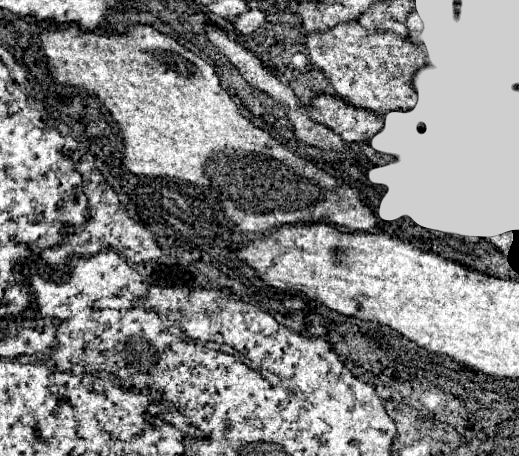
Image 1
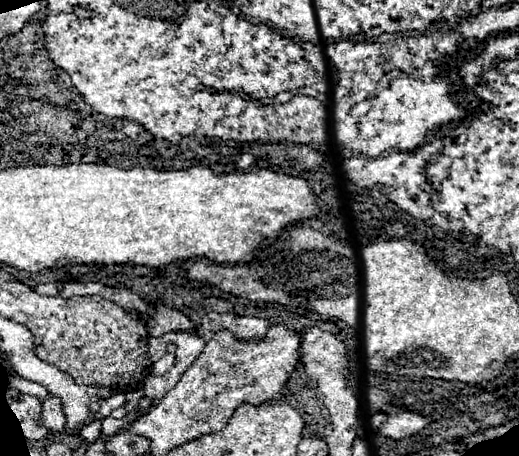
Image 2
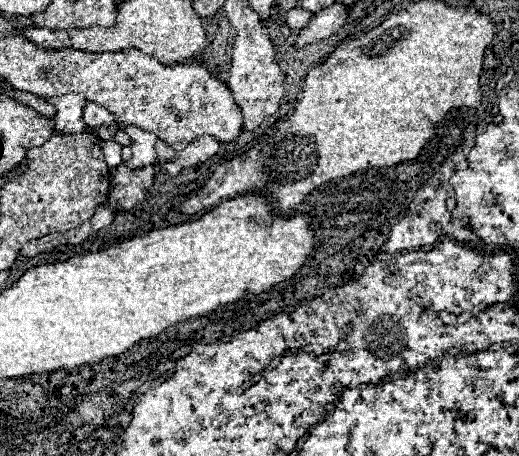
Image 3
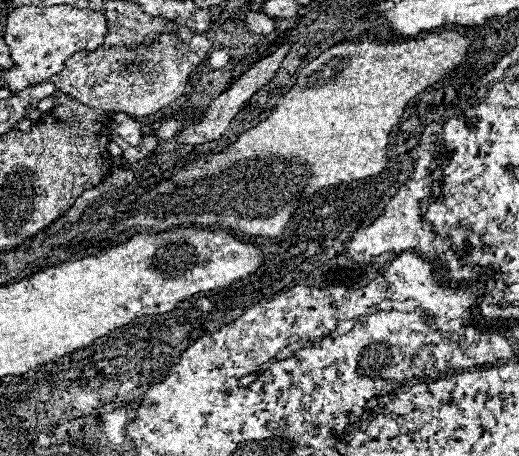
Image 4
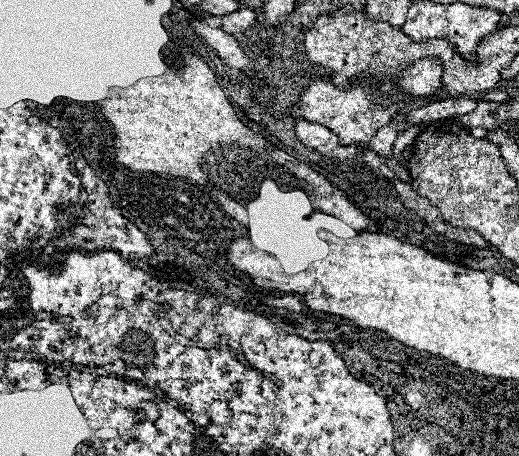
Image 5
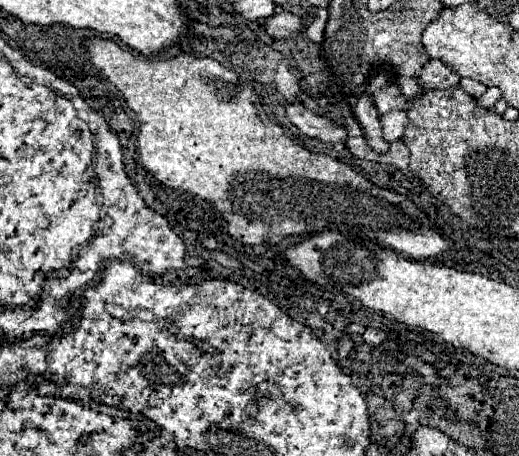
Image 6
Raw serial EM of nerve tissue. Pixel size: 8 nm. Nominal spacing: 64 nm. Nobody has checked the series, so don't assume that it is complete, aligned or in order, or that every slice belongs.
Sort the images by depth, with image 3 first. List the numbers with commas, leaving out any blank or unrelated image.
3, 2, 5, 1, 4, 6

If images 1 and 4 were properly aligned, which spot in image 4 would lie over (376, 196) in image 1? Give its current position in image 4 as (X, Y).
(142, 196)

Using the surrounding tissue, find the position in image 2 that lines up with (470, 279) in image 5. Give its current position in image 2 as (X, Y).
(51, 254)

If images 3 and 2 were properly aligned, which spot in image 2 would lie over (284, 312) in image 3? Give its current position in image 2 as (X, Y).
(274, 139)

